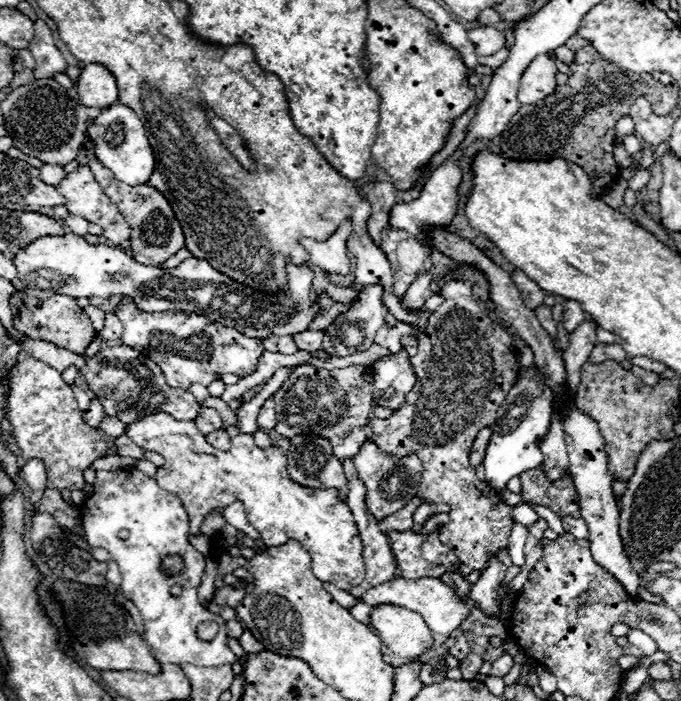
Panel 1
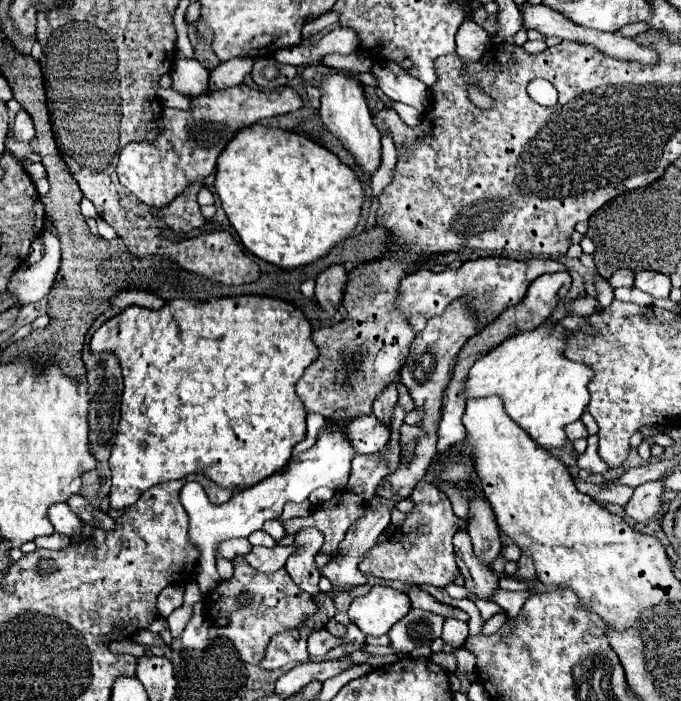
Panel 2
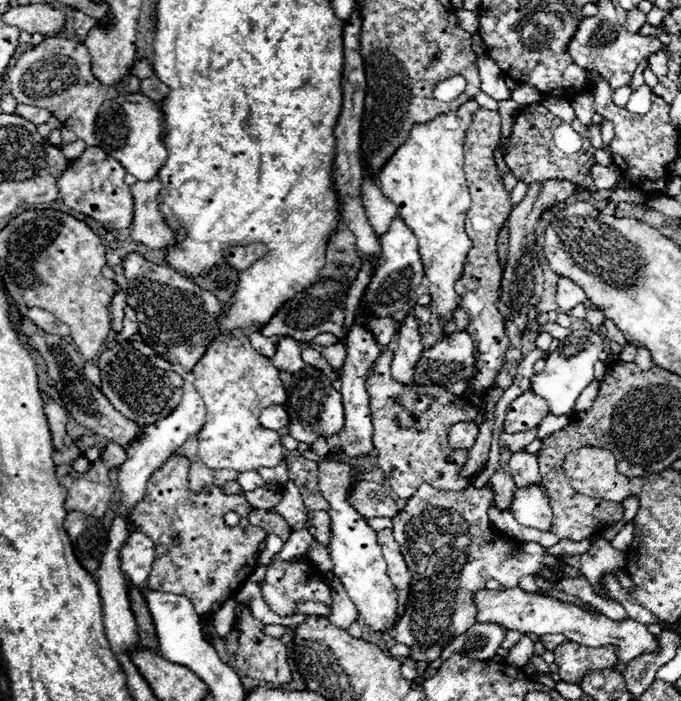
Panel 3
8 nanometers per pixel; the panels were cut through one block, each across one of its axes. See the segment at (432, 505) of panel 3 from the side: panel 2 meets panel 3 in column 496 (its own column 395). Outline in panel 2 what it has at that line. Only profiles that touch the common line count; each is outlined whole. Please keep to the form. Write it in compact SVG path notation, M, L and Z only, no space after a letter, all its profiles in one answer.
M424 480L416 484L412 496L408 498L414 500L414 510L406 514L402 528L398 528L388 542L370 548L358 564L358 570L372 578L398 580L406 584L432 584L444 588L454 580L456 574L452 538L458 528L462 528L464 520L452 512L447 496Z

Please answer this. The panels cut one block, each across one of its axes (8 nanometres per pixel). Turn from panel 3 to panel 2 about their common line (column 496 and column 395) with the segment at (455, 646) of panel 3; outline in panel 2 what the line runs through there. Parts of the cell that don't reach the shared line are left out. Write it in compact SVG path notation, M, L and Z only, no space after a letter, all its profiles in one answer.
M412 608L392 630L388 632L390 636L390 646L396 652L412 652L414 648L420 646L430 646L436 638L442 634L442 626L448 620L448 616L432 614L426 610Z

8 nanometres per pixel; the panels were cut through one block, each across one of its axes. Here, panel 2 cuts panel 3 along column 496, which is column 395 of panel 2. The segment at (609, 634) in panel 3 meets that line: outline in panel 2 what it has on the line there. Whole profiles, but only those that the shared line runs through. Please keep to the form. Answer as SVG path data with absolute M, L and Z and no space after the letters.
M374 586L368 594L354 598L348 616L366 636L382 636L388 634L390 628L410 612L410 608L410 598L404 592Z

